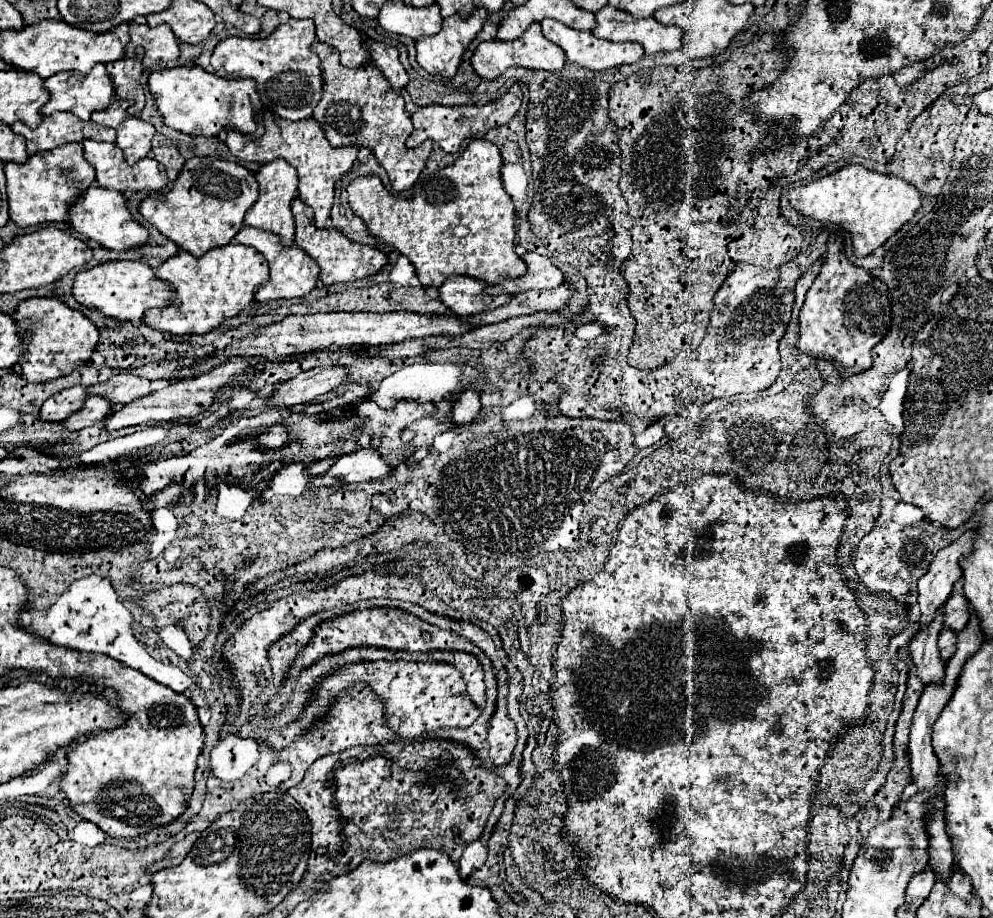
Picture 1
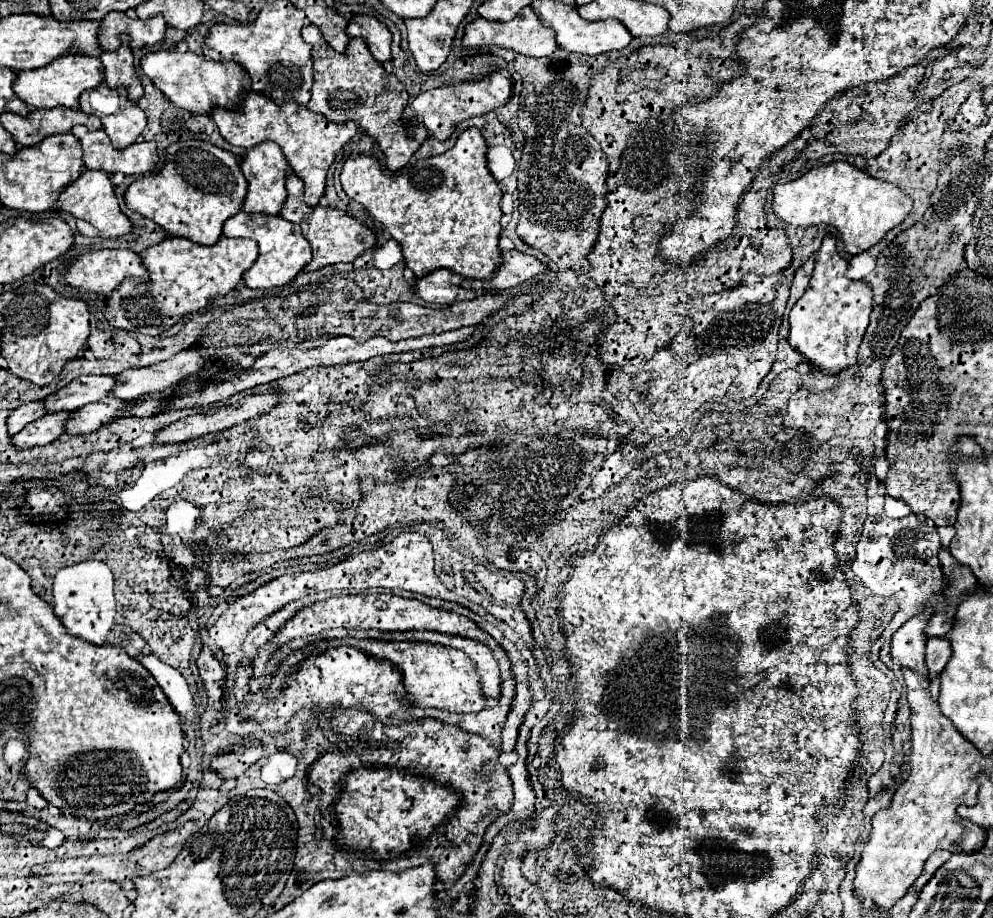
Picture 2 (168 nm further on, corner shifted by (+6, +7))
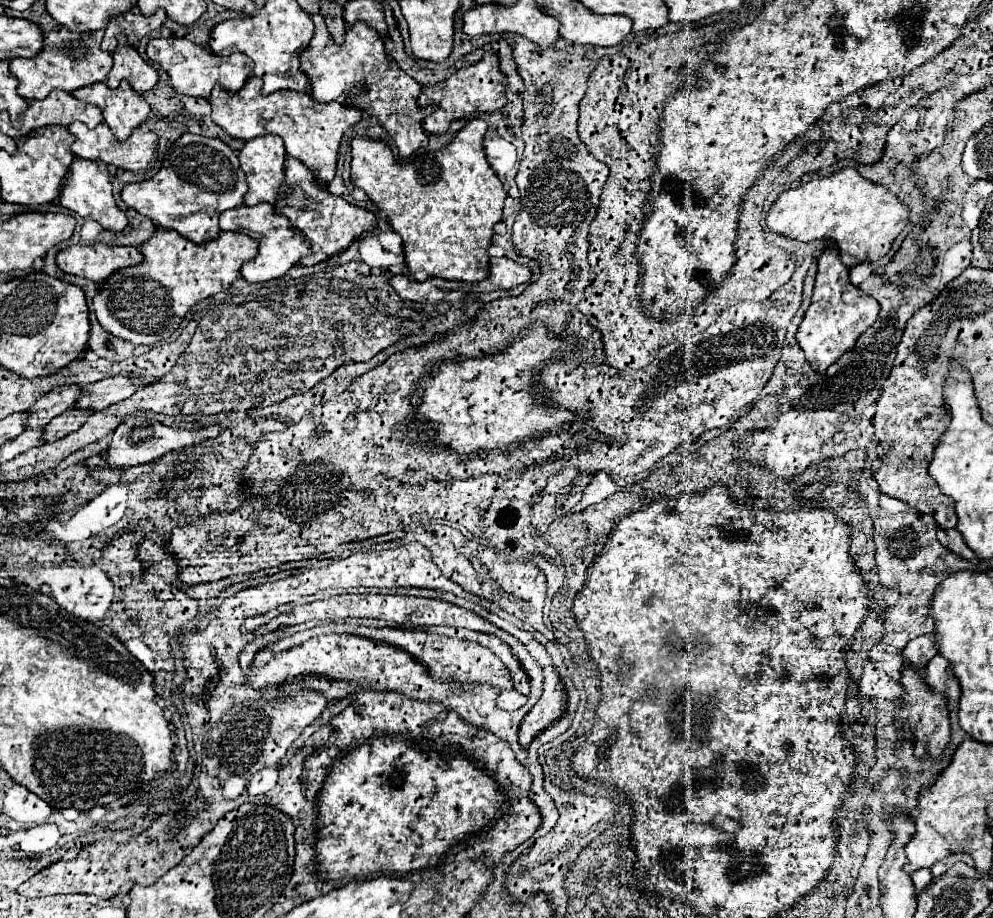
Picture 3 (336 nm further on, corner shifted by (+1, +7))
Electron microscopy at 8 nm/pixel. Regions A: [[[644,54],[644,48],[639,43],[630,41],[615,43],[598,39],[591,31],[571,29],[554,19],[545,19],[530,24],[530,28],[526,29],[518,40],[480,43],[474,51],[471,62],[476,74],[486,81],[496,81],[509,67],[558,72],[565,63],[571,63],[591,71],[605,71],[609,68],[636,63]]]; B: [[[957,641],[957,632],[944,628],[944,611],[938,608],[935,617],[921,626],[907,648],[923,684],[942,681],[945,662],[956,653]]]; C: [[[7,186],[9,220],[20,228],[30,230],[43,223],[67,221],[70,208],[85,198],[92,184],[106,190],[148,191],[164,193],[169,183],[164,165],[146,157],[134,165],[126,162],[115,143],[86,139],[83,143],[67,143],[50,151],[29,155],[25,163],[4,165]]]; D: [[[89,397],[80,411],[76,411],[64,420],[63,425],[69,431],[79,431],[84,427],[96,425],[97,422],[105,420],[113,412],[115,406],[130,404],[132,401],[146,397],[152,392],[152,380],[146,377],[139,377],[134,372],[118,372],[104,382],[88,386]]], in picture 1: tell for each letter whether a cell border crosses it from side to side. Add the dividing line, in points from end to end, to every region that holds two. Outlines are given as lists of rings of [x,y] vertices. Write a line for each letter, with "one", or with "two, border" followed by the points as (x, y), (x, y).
A: two, border (540, 22), (542, 33), (560, 47), (566, 62)
B: two, border (943, 627), (938, 635), (937, 648), (944, 662)
C: two, border (82, 143), (83, 156), (95, 171), (96, 182)
D: two, border (89, 396), (92, 394), (101, 395), (114, 406)

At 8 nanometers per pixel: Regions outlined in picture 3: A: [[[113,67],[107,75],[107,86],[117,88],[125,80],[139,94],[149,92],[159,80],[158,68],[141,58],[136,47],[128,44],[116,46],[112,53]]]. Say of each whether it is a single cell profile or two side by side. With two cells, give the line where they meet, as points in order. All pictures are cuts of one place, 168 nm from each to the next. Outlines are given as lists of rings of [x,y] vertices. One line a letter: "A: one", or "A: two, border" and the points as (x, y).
A: one

